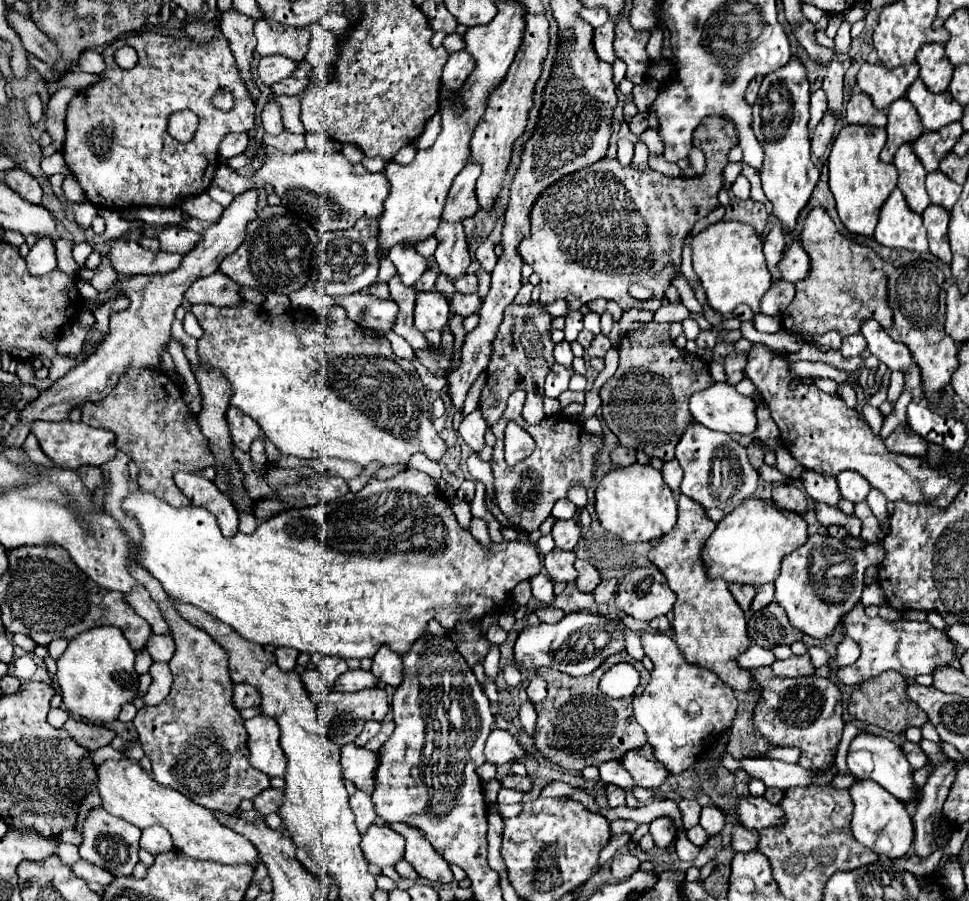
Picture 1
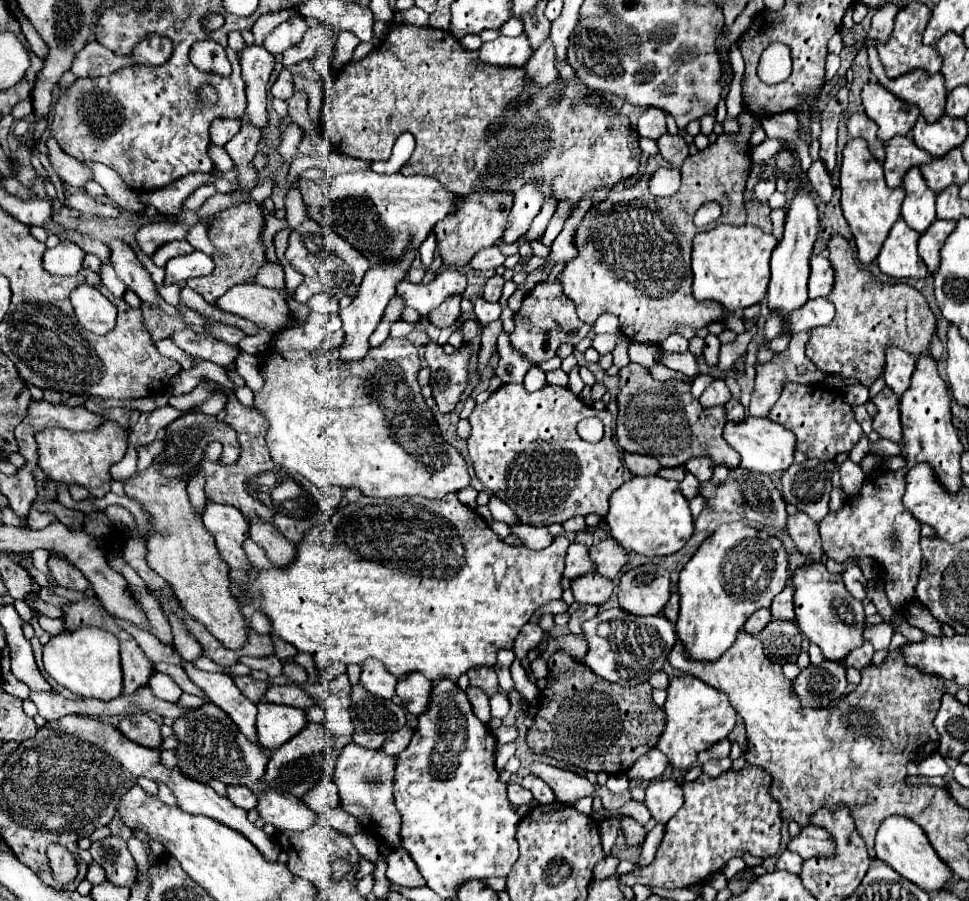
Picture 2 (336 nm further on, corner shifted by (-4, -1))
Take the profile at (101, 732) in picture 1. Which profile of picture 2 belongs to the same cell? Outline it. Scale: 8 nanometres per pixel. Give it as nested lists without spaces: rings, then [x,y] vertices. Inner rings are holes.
[[[130,714],[124,716],[118,730],[130,738],[132,742],[148,748],[160,748],[162,736],[160,736],[160,724],[148,718],[148,714]]]

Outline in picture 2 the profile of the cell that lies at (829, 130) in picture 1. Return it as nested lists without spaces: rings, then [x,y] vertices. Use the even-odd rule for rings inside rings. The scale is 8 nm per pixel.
[[[816,160],[816,162],[810,166],[810,170],[806,172],[806,176],[808,176],[808,182],[812,184],[812,188],[814,188],[814,190],[818,192],[818,196],[822,198],[822,202],[828,204],[830,198],[832,198],[834,188],[832,188],[832,180],[830,180],[826,168],[824,168],[824,162],[822,162],[822,160]]]

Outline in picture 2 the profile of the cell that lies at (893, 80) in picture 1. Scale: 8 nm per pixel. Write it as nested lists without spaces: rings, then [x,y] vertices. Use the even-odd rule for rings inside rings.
[[[868,82],[862,90],[862,104],[870,120],[878,124],[878,138],[882,142],[894,136],[908,136],[916,124],[920,110],[894,98],[884,86]]]

